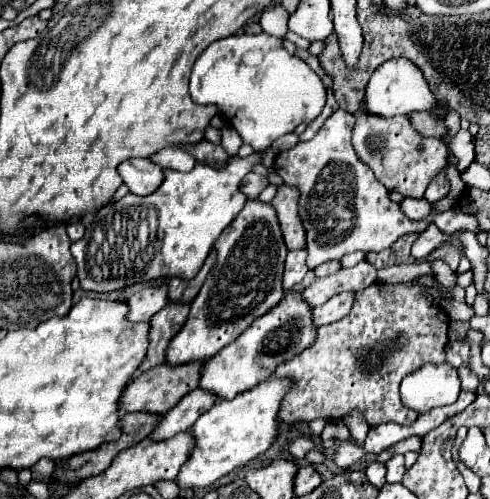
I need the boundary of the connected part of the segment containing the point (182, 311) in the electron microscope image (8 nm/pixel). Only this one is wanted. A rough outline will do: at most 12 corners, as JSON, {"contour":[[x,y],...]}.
{"contour":[[169,301],[149,321],[147,371],[165,361],[173,335],[189,315],[189,303]]}

